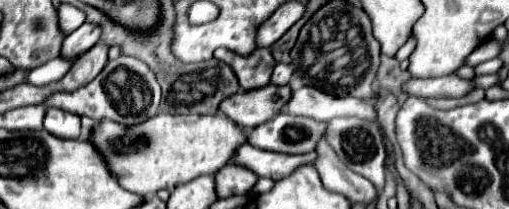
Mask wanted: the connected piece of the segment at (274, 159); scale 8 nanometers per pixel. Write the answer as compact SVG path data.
M243 143L235 149L235 155L231 157L229 163L247 167L257 177L269 177L273 181L279 181L279 177L285 177L287 173L291 173L291 169L295 169L295 165L311 163L311 153L307 153L307 157L303 157L303 155L283 155L283 153L261 151L261 149L255 149L249 143Z

